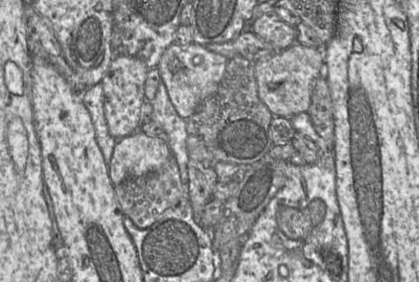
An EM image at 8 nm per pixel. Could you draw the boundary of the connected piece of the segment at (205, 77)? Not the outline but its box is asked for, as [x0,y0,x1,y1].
[157,42,228,119]

